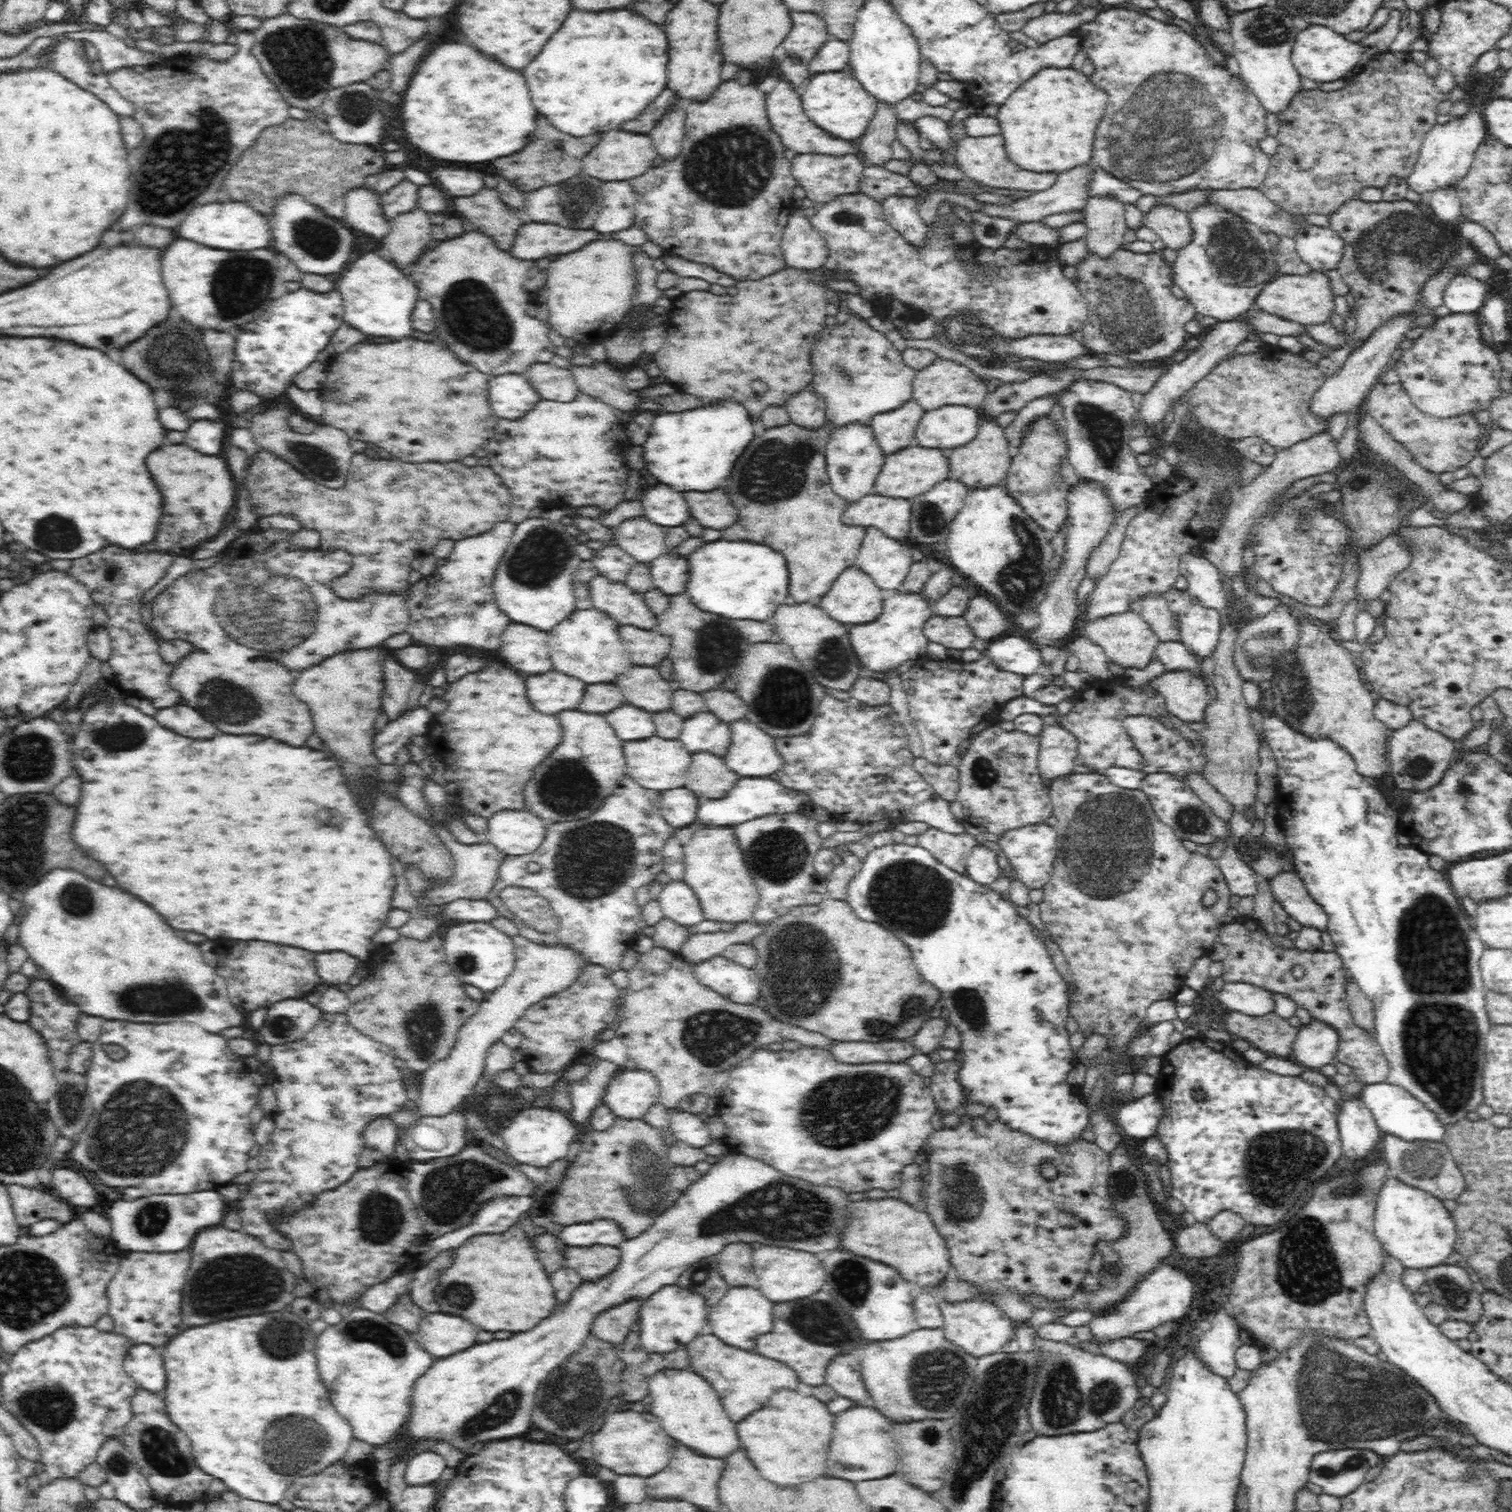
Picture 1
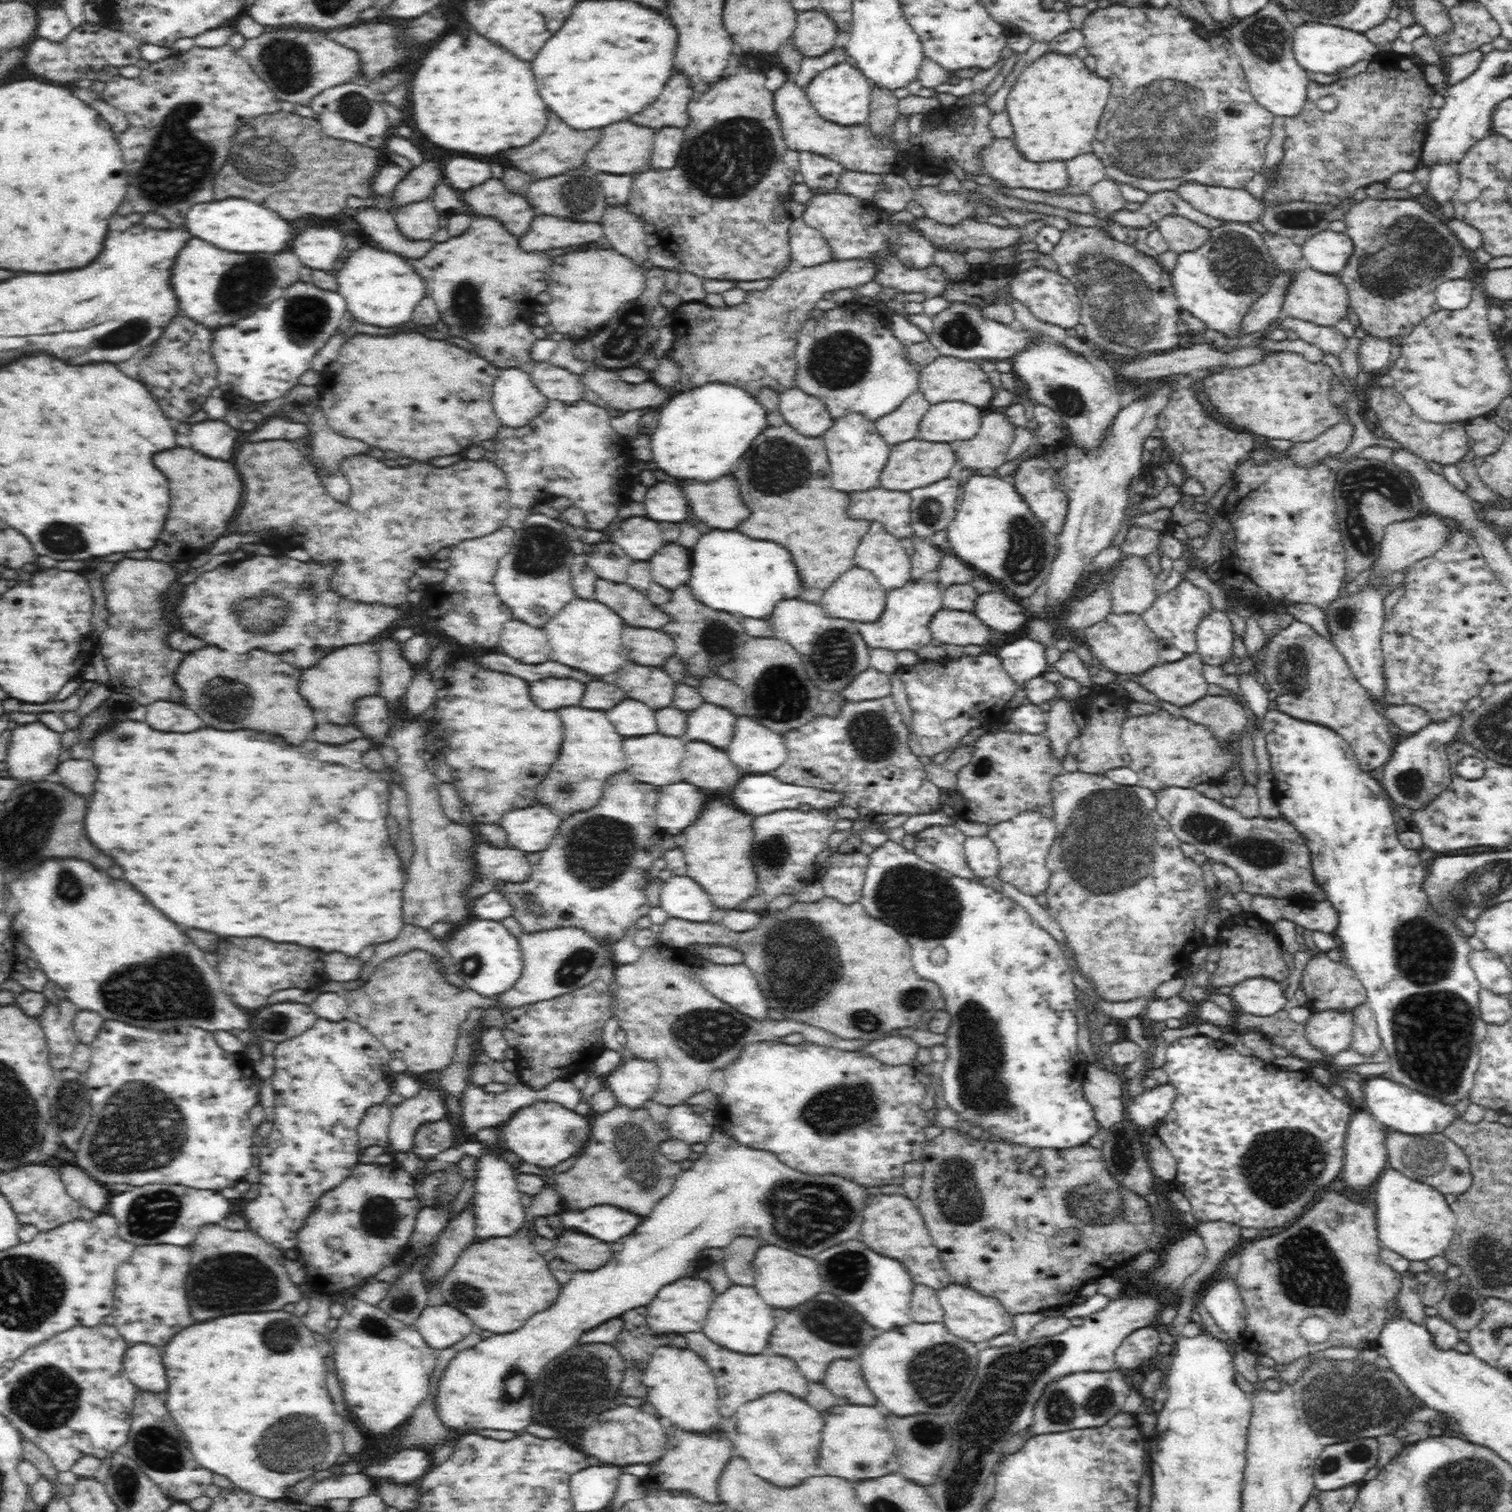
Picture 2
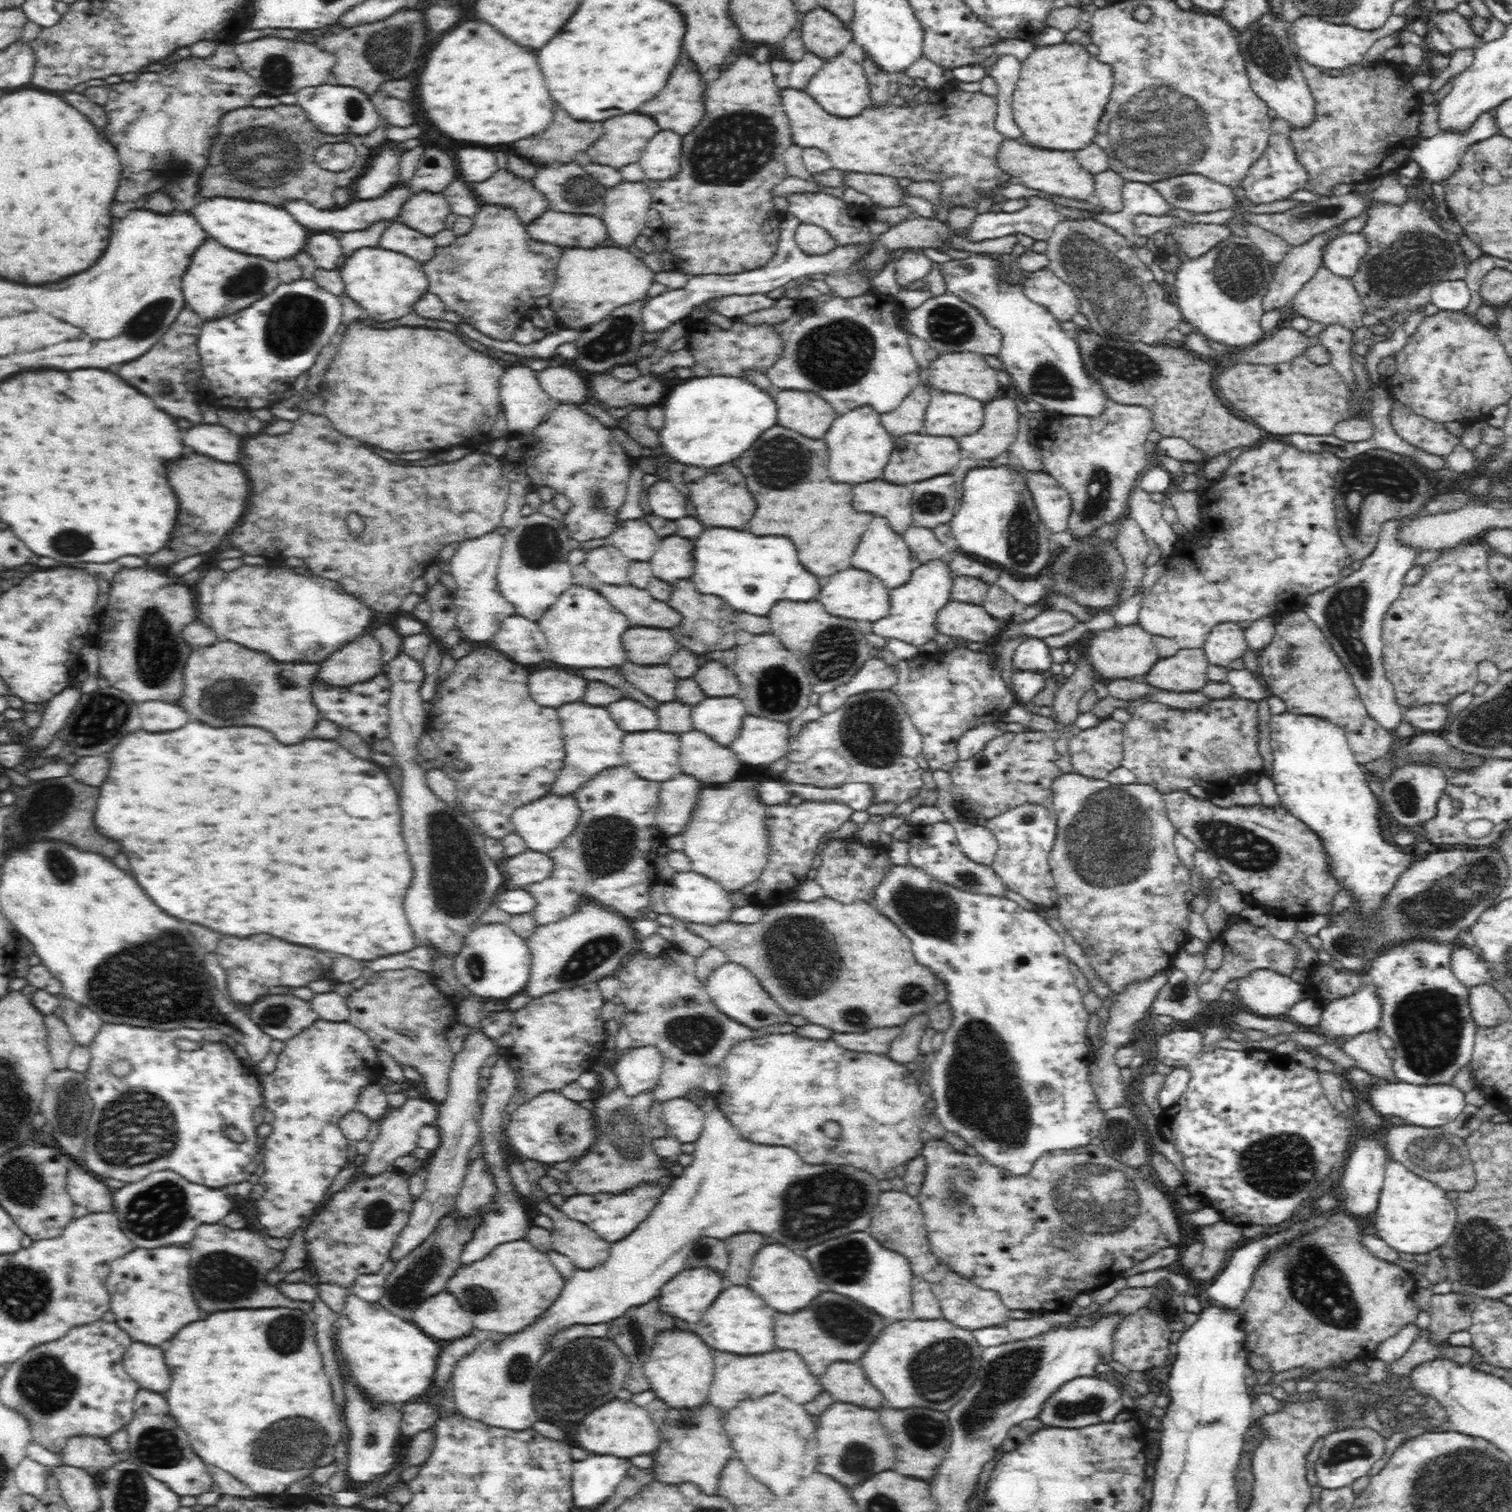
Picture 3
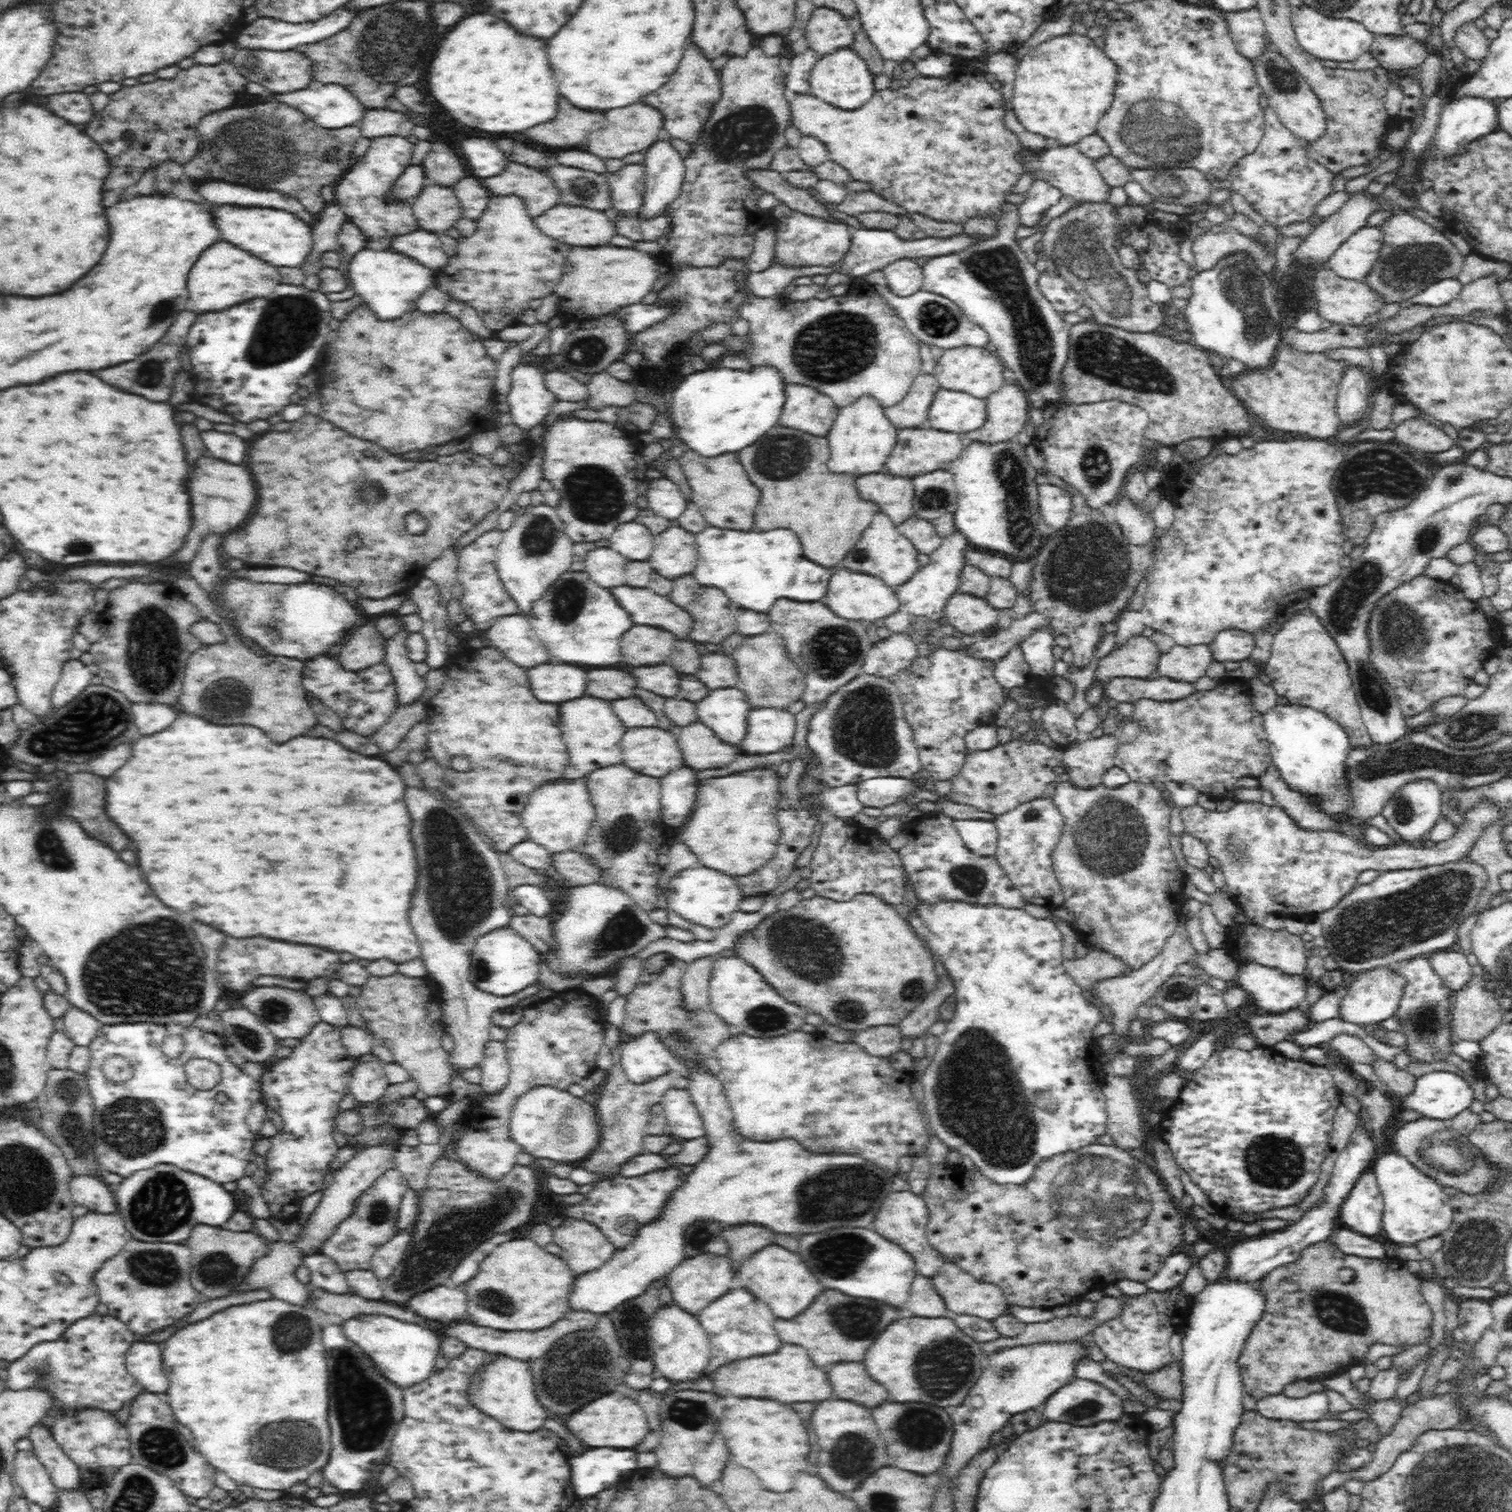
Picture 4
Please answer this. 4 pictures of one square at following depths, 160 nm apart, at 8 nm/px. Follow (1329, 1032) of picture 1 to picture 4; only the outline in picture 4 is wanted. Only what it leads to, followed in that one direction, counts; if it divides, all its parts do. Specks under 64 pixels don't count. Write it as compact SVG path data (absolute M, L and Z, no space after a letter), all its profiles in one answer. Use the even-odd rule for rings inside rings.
M1387 967L1358 973L1350 988L1340 993L1338 1019L1358 1027L1366 1028L1377 1025L1382 1020L1392 1018L1398 1008L1398 998L1402 996L1402 980L1387 972Z

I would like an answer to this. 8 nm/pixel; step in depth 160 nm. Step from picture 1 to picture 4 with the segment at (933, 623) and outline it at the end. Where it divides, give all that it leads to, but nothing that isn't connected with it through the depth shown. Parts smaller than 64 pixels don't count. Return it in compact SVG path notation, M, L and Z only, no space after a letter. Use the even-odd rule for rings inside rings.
M955 593L943 611L944 625L959 636L997 629L998 612L985 599Z

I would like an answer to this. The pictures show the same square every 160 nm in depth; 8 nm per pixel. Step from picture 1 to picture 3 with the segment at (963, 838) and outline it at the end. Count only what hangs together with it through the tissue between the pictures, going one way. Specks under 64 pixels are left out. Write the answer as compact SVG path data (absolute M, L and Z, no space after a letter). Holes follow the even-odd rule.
M936 823L914 826L908 839L910 846L910 862L930 872L944 882L953 883L962 890L973 891L976 894L996 894L1003 896L1006 886L991 868L974 863L962 852L957 839L957 830L952 823Z

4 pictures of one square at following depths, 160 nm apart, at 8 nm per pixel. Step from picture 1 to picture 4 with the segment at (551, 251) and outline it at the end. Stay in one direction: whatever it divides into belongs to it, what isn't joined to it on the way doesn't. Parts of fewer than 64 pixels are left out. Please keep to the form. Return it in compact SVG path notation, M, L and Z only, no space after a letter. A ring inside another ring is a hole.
M555 206L533 221L542 234L572 247L606 246L617 234L607 212L588 208Z

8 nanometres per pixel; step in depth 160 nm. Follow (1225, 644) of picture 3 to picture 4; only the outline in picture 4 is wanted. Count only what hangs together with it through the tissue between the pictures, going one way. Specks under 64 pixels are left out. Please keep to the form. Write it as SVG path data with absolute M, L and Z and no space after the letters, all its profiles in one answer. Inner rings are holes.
M1240 629L1221 630L1209 645L1213 660L1218 662L1241 662L1250 660L1254 649L1252 633Z

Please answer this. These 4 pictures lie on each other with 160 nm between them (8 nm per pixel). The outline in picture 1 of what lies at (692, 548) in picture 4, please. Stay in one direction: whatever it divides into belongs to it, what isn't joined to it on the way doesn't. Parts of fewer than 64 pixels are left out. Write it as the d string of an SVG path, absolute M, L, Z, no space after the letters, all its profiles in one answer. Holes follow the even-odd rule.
M663 554L650 564L647 564L654 586L666 597L686 593L686 582L688 582L688 563L687 559L682 560L674 554Z

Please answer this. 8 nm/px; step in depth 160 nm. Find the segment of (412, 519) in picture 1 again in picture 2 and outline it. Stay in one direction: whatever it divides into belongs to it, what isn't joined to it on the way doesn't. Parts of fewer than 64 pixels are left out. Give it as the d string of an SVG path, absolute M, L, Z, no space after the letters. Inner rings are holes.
M298 437L293 441L264 440L248 444L238 452L234 464L242 478L242 488L244 488L242 508L236 512L238 528L246 532L252 528L276 526L280 528L282 536L285 534L292 536L291 543L287 544L285 549L295 545L300 546L307 551L311 559L318 562L328 562L336 558L342 560L340 568L336 570L338 574L334 572L329 581L331 593L338 594L340 598L352 602L376 602L394 607L406 603L407 596L412 591L410 574L414 574L418 566L422 566L422 562L430 562L430 558L434 558L438 548L452 546L468 538L480 538L506 525L508 508L511 508L506 477L502 470L496 468L496 465L490 461L468 462L462 457L462 462L446 468L436 468L428 462L416 462L404 468L388 468L372 456L357 454L348 458L348 462L344 464L344 472L352 486L350 498L344 504L332 498L318 484L316 471L308 461L302 460L304 455L300 451L300 441L304 437Z

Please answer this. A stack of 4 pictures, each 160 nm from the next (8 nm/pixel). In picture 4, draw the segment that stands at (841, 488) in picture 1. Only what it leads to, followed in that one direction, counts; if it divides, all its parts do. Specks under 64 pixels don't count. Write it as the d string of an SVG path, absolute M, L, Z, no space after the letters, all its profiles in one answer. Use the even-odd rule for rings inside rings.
M862 397L854 403L854 406L840 408L832 430L828 432L828 444L830 444L828 468L830 468L830 472L856 474L856 476L882 472L884 462L888 460L896 446L897 431L890 424L878 401L872 397Z

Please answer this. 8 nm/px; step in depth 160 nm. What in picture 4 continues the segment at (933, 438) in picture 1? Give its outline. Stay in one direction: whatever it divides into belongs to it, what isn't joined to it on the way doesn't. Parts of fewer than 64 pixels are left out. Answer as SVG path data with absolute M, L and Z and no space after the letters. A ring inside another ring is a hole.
M939 388L934 392L926 424L932 430L964 434L982 428L986 401L974 395Z

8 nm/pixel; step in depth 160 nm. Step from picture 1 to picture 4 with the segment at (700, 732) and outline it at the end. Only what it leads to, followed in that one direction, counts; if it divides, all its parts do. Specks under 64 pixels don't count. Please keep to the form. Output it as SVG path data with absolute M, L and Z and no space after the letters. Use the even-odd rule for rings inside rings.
M737 688L710 691L696 704L697 718L716 738L736 745L746 735L750 703Z

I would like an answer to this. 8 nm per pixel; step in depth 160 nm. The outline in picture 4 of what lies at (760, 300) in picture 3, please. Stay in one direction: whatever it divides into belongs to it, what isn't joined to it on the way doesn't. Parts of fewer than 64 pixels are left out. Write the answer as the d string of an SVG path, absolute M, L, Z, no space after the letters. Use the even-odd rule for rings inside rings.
M856 285L845 295L837 297L829 297L826 299L818 299L810 297L806 301L791 301L784 297L768 297L762 298L760 296L745 295L740 302L734 306L735 316L745 318L749 322L749 337L753 339L753 346L756 346L756 353L750 356L749 361L754 367L766 368L770 367L778 371L778 376L782 379L782 383L785 385L802 385L812 386L816 388L818 392L826 394L827 397L832 398L832 401L838 408L844 408L844 406L850 406L862 397L872 397L878 401L878 404L882 408L890 408L896 406L902 399L909 393L909 388L914 383L914 379L922 374L920 372L921 363L918 354L918 344L920 343L916 337L914 337L905 327L900 316L896 315L896 312L889 305L884 297L878 295L871 287L866 285Z

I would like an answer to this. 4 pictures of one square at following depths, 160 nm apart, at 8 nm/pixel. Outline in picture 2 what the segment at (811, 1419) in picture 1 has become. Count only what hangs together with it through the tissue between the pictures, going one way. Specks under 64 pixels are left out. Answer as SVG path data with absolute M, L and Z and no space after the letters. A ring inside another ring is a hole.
M788 1392L766 1394L754 1400L734 1418L726 1418L726 1438L738 1448L738 1454L746 1458L752 1472L776 1486L798 1486L804 1478L824 1476L818 1468L818 1452L822 1442L824 1416L804 1398Z

